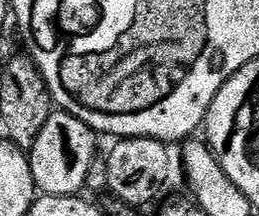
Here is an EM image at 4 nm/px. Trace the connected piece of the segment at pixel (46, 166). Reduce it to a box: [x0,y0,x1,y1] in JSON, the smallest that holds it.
[29,110,97,196]

